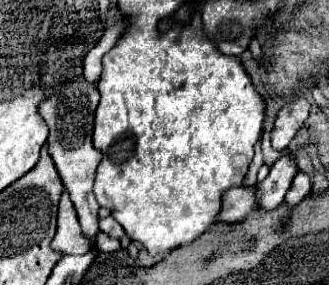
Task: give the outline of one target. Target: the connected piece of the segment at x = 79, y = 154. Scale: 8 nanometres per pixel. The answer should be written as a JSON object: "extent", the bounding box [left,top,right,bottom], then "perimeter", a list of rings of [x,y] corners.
{"extent":[39,74,101,242],"perimeter":[[[83,74],[67,82],[59,94],[53,94],[51,98],[39,104],[39,114],[49,126],[49,138],[47,138],[49,154],[57,166],[57,172],[63,180],[65,190],[71,196],[81,228],[91,238],[91,242],[95,242],[95,234],[99,232],[99,224],[97,224],[99,204],[93,194],[93,178],[95,178],[97,164],[101,162],[101,152],[93,146],[93,120],[95,120],[97,104],[99,104],[97,86],[89,86]]]}

